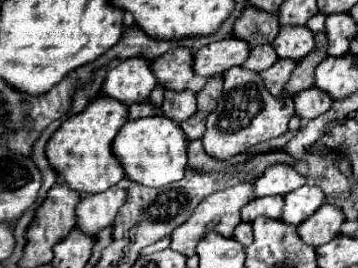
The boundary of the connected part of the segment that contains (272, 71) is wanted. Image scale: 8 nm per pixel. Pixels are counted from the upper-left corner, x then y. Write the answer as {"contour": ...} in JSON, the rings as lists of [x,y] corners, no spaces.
{"contour":[[[279,59],[273,67],[269,67],[267,71],[261,71],[261,79],[265,81],[265,87],[267,87],[267,91],[271,91],[271,95],[279,97],[283,93],[283,87],[285,87],[287,79],[291,77],[295,65],[297,63],[291,59]]]}

